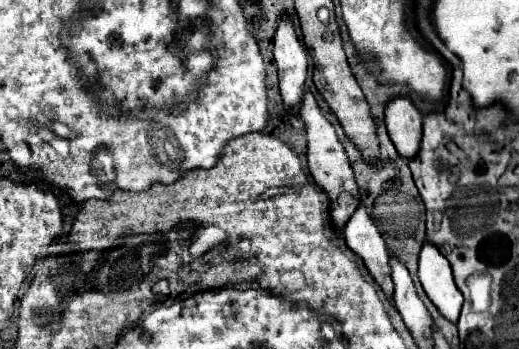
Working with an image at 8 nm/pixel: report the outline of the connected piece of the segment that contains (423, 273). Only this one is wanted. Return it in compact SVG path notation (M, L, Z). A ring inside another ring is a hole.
M428 242L424 244L420 252L418 278L420 278L420 284L426 296L432 300L438 312L446 320L456 322L460 316L460 308L462 308L462 294L454 284L452 268L448 260Z

